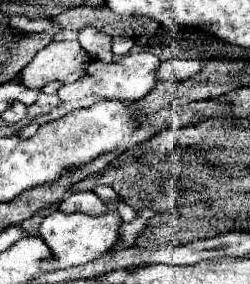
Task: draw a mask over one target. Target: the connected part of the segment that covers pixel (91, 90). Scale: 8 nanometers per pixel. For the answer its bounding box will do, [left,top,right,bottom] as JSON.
[58,51,162,101]

